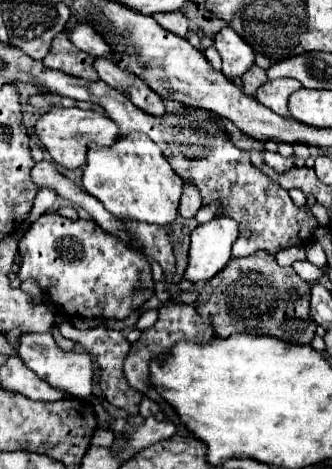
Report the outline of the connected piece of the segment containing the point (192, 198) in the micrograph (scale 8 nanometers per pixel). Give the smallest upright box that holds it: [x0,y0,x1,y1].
[180,180,202,218]

